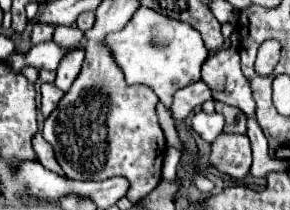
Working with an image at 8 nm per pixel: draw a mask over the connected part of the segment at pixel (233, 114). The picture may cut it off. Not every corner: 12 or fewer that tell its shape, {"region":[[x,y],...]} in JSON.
{"region":[[216,103],[226,119],[226,133],[246,135],[246,115],[240,109]]}

